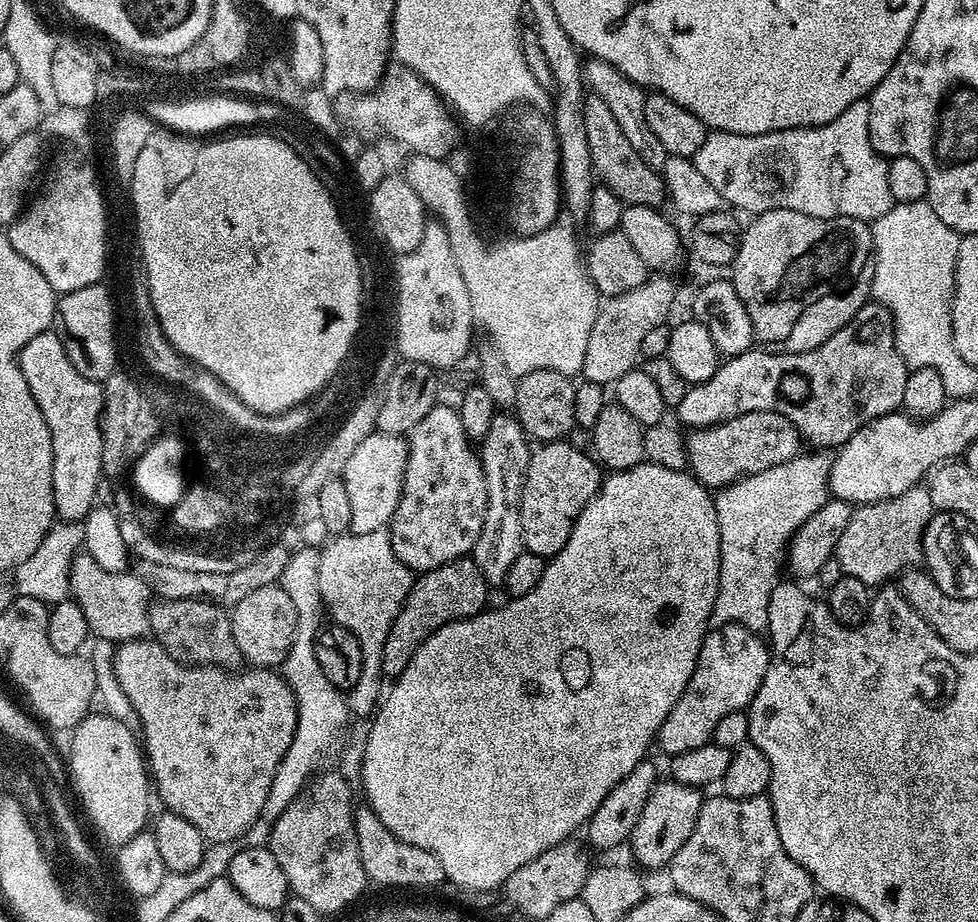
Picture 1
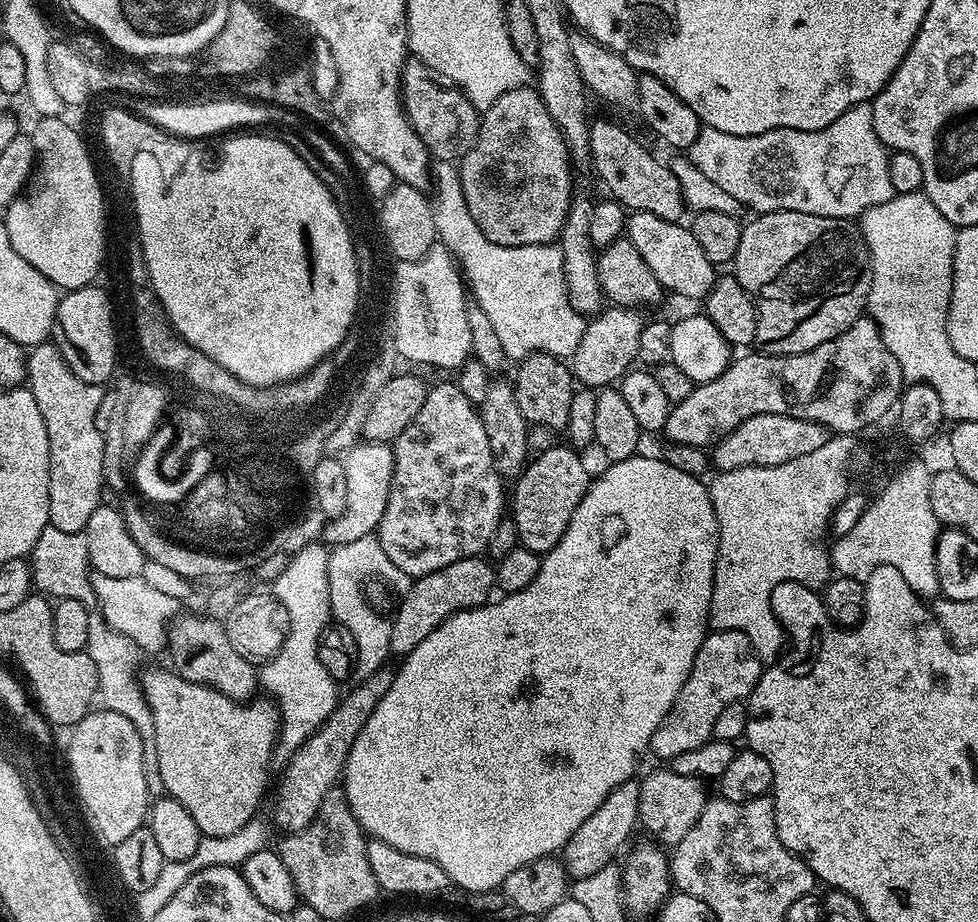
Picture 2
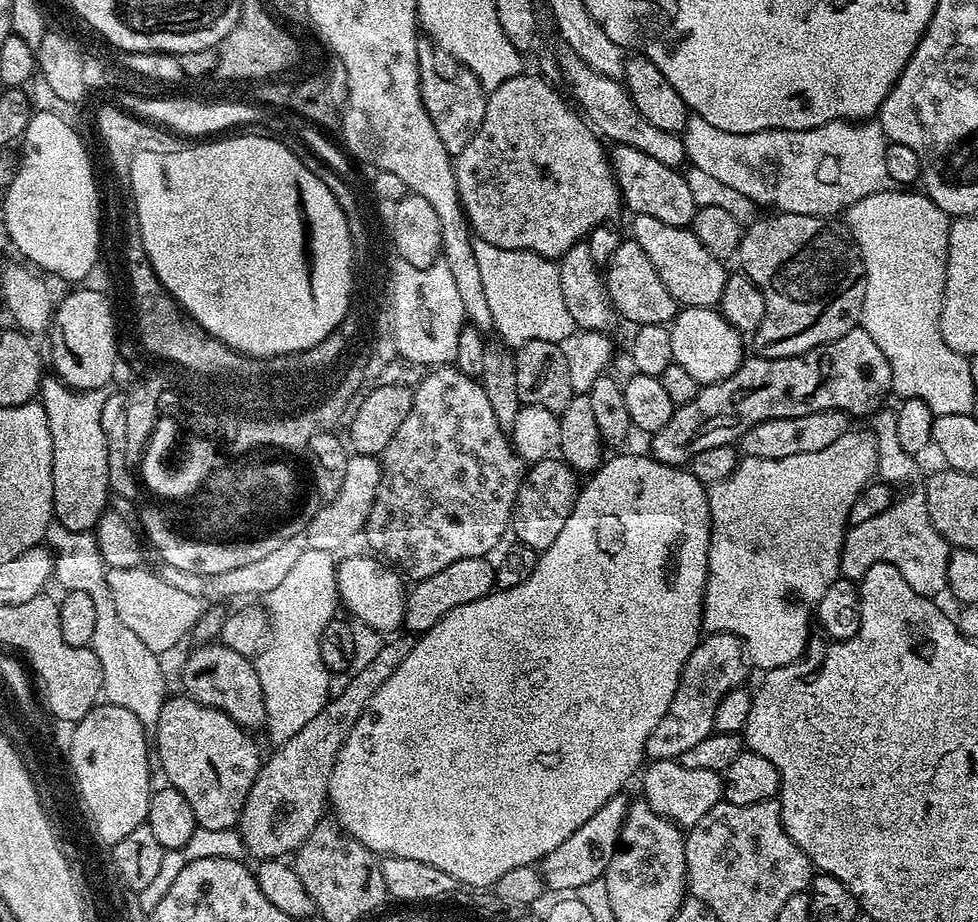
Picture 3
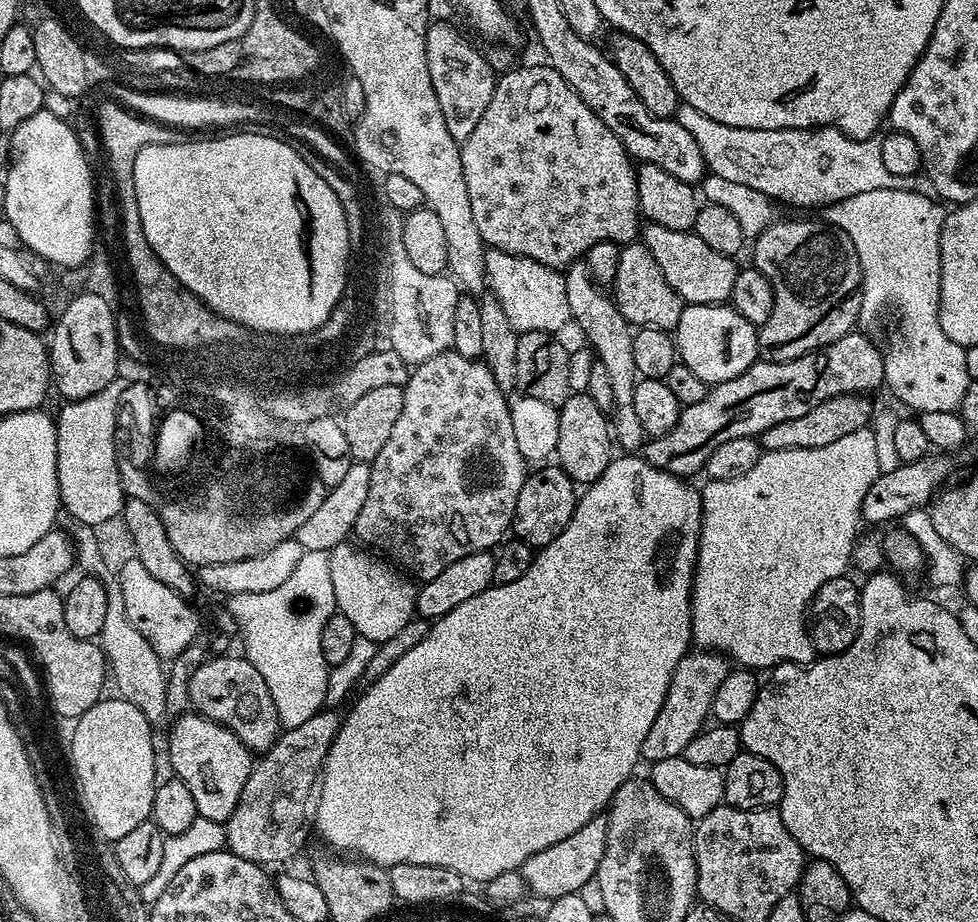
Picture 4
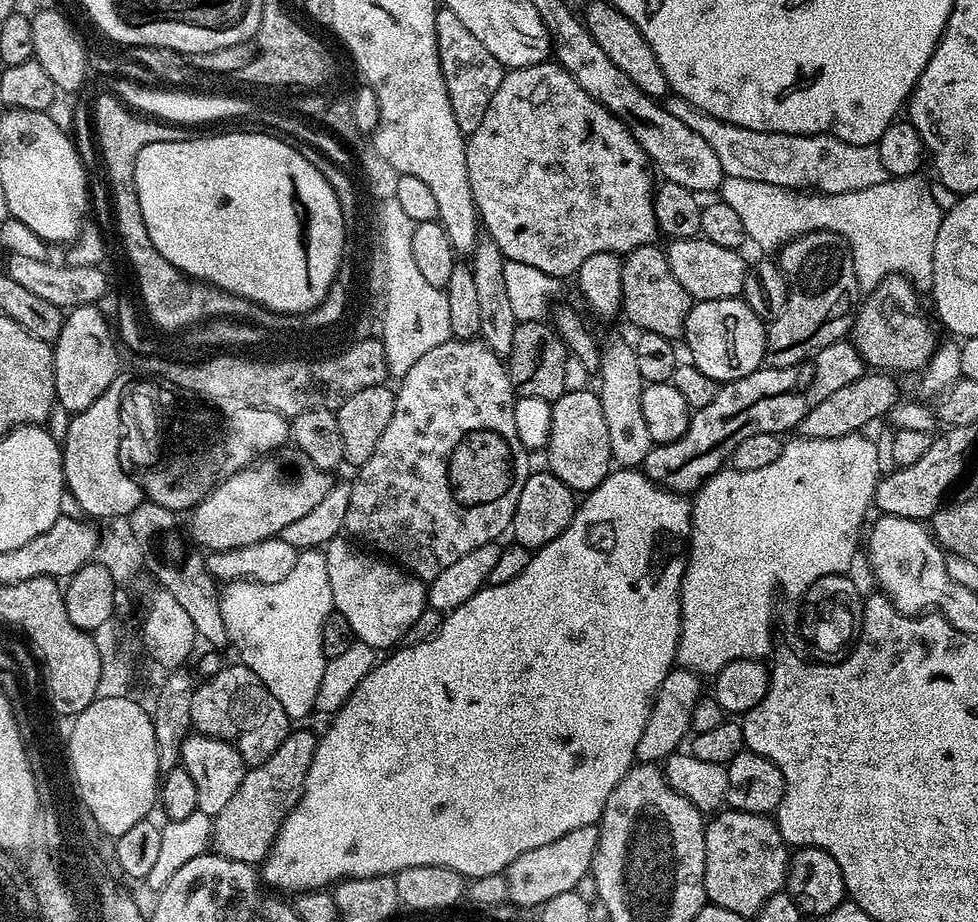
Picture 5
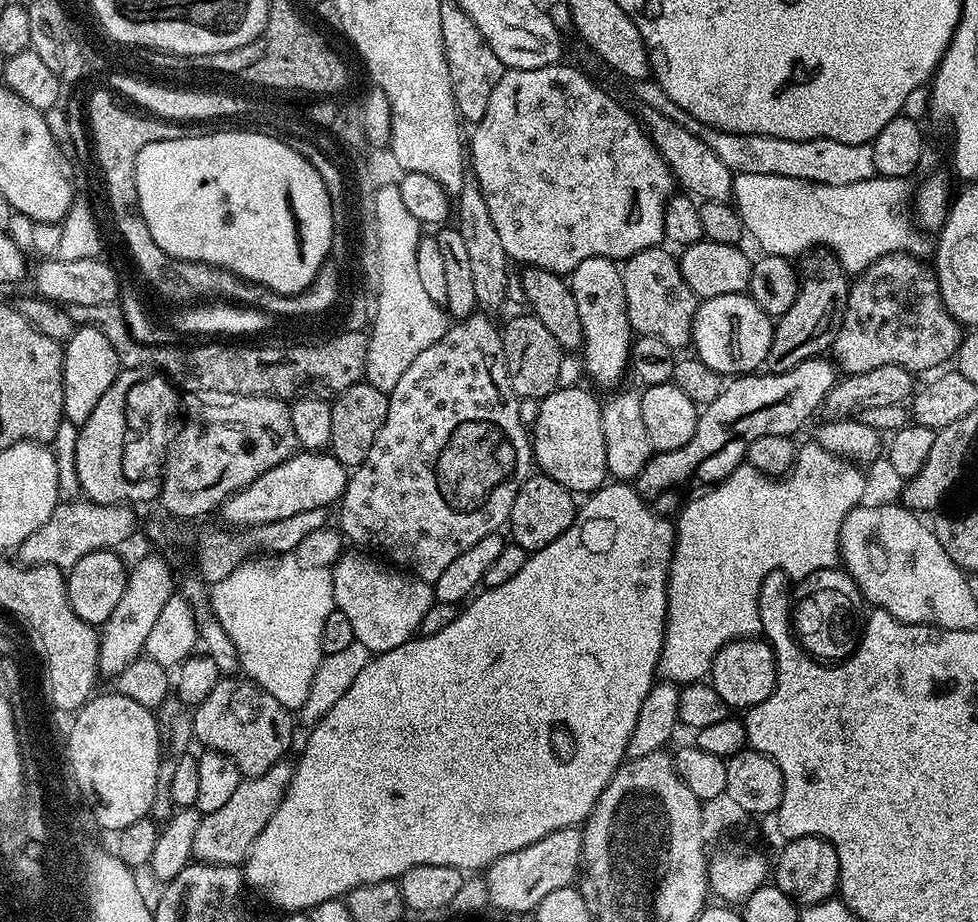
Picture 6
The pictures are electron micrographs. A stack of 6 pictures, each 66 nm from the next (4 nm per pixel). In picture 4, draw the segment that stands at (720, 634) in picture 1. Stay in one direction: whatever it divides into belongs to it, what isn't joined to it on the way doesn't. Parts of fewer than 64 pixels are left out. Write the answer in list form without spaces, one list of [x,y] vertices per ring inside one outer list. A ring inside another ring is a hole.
[[[692,650],[678,662],[670,678],[670,690],[666,690],[666,702],[662,702],[662,710],[658,710],[658,718],[654,718],[654,726],[650,726],[646,742],[642,742],[640,754],[645,761],[684,754],[690,741],[709,723],[714,694],[718,694],[718,686],[726,682],[729,671],[729,661],[719,652]]]

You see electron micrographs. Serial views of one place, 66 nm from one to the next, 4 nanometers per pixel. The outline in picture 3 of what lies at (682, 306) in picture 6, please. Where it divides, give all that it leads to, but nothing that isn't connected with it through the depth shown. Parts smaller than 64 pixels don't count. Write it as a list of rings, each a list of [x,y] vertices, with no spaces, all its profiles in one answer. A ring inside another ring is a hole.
[[[631,238],[621,239],[618,250],[614,250],[614,258],[606,266],[604,281],[608,287],[610,298],[614,302],[617,314],[632,326],[641,324],[671,325],[676,318],[678,305],[676,299],[662,286],[662,278],[658,278],[658,270],[650,262],[650,257],[638,242]]]

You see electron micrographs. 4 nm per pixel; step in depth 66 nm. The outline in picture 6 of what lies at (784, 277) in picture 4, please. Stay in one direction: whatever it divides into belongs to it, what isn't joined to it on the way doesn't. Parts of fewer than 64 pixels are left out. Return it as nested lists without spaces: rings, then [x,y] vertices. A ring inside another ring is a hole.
[[[808,254],[803,257],[802,263],[804,268],[802,264],[798,298],[794,298],[794,306],[790,306],[790,310],[786,310],[786,314],[775,321],[772,330],[770,350],[763,362],[763,367],[768,372],[785,372],[798,366],[803,360],[827,353],[844,317],[850,276],[841,266],[839,259],[832,254]]]

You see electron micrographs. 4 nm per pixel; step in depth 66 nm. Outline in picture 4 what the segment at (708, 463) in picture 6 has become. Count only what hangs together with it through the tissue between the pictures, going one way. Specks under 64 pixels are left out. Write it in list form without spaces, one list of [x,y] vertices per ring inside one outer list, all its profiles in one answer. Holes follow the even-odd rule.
[[[860,330],[847,332],[842,338],[830,342],[824,348],[817,348],[815,352],[807,352],[796,360],[774,362],[763,358],[748,367],[738,378],[730,378],[726,382],[709,387],[706,398],[702,402],[685,404],[681,407],[680,417],[674,430],[666,430],[666,434],[651,437],[642,449],[646,462],[650,462],[658,470],[666,470],[675,476],[692,478],[700,467],[707,465],[724,442],[743,436],[759,437],[760,433],[770,430],[770,426],[778,426],[778,422],[790,422],[790,418],[802,418],[806,410],[814,410],[818,402],[826,398],[834,398],[842,394],[872,394],[876,387],[884,384],[884,362],[886,356],[883,351],[876,349],[872,340],[867,340]]]

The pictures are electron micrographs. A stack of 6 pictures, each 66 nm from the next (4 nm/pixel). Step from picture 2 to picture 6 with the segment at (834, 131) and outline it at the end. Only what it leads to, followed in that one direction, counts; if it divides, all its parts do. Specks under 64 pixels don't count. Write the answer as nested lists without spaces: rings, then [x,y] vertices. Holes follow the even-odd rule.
[[[651,78],[633,80],[630,88],[641,100],[644,108],[658,110],[666,118],[670,118],[670,122],[678,122],[686,130],[690,130],[690,134],[702,138],[702,142],[706,142],[706,146],[710,146],[710,150],[714,150],[714,154],[718,154],[718,158],[722,158],[722,162],[726,162],[726,166],[731,168],[733,173],[782,174],[786,178],[798,178],[830,186],[846,186],[850,182],[862,182],[877,175],[871,144],[847,144],[833,140],[787,140],[773,136],[723,132],[706,126],[706,122],[698,122],[698,118],[694,118],[694,114],[686,114],[682,106],[674,106],[666,90],[662,90]]]

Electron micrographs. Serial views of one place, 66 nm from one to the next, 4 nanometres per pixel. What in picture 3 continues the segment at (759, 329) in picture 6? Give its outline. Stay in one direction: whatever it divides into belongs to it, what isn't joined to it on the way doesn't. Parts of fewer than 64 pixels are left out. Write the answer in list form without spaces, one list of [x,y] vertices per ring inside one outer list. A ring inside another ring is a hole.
[[[681,307],[671,325],[670,343],[674,345],[674,363],[684,367],[701,384],[713,384],[724,380],[738,370],[746,359],[745,337],[730,326],[716,308]]]

